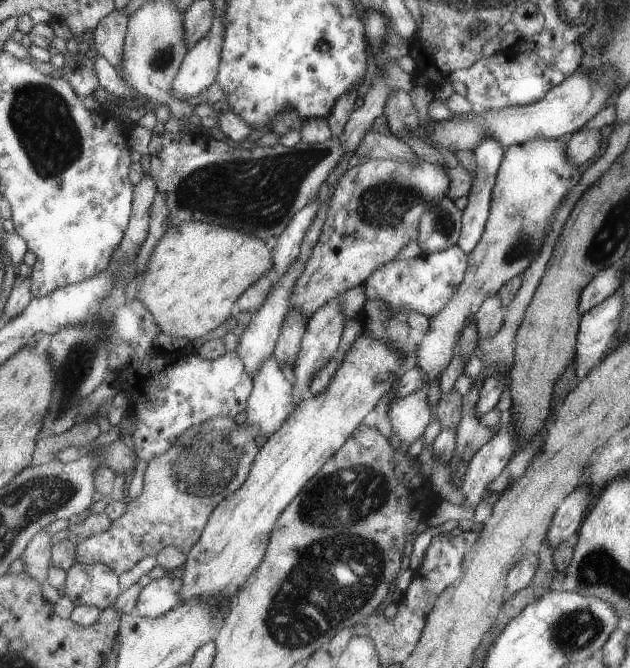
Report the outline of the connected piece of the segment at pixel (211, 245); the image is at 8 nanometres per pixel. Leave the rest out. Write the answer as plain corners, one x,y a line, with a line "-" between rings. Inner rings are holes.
184,221
170,225
148,260
139,282
137,297
149,309
160,332
176,338
194,340
218,328
234,313
234,306
243,292
264,276
275,262
273,242
256,238
247,232
224,228
207,222

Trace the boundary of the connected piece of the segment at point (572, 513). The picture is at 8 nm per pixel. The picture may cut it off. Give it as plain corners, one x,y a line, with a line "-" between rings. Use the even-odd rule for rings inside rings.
579,484
562,500
558,507
545,539
550,548
558,548
563,540
578,533
582,518
586,514
587,503
591,498
592,487

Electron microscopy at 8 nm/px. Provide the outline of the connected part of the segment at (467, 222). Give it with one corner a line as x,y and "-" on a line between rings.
484,136
484,142
474,150
476,166
476,177
473,179
472,188
467,195
468,204
461,212
461,231
460,238
458,239
458,246
467,254
472,252
472,249
479,243
486,230
487,220
491,214
491,203
494,198
494,188
496,182
496,175
499,174
500,163
503,162
503,156
506,153
503,149
503,144
500,144
496,138
492,136

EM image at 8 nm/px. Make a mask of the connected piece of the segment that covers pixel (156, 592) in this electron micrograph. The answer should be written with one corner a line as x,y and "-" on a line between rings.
164,575
162,578
152,580
146,585
134,608
135,614
144,618
156,618
168,610
176,608
180,603
180,578
169,578

